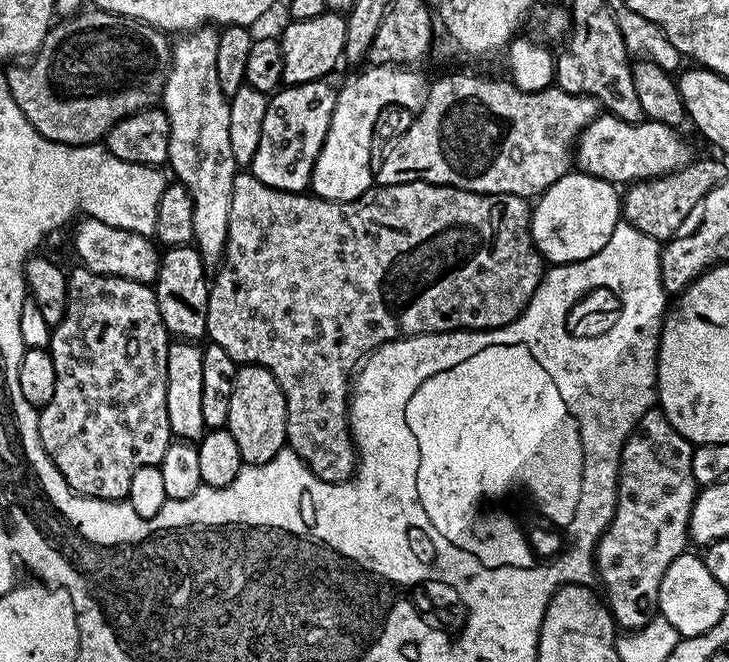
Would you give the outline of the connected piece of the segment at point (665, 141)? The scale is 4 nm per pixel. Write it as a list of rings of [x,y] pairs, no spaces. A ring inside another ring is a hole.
[[[600,114],[580,131],[580,138],[574,145],[574,164],[579,171],[617,186],[664,176],[667,172],[685,168],[694,159],[691,146],[680,134],[668,124],[647,118],[639,124],[631,124],[611,114]]]

